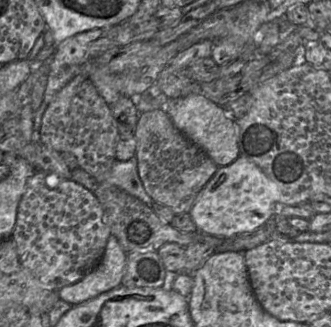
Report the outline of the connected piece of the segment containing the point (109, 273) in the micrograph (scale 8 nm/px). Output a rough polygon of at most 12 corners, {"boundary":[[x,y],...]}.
{"boundary":[[110,235],[96,267],[58,291],[77,306],[121,286],[127,253]]}

